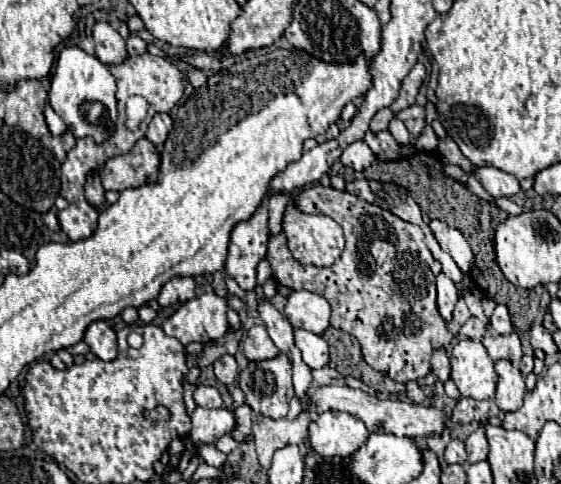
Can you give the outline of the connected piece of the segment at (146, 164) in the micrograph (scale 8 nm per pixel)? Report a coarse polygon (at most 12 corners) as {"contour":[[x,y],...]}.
{"contour":[[147,138],[99,168],[105,190],[155,182],[159,154]]}

